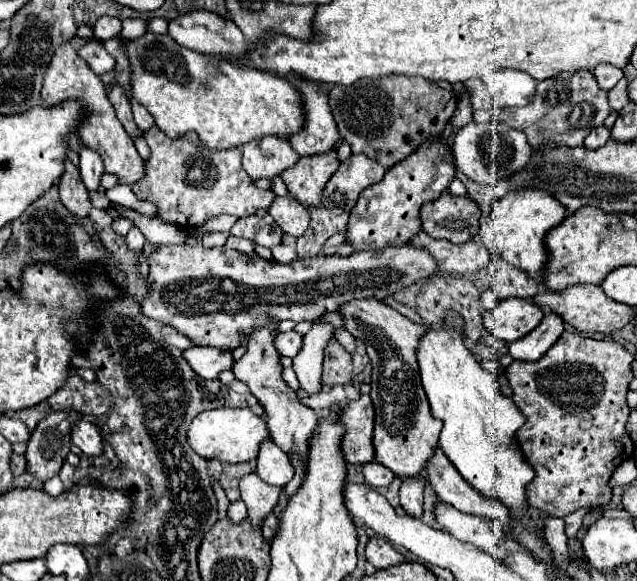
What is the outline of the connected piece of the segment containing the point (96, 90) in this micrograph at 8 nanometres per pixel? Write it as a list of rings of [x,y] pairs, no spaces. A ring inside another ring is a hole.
[[[71,37],[69,41],[65,41],[65,45],[59,45],[59,49],[55,51],[51,63],[45,69],[45,77],[43,77],[43,89],[41,89],[41,99],[45,105],[57,105],[65,99],[79,99],[81,105],[89,111],[89,119],[87,123],[81,125],[79,135],[85,141],[85,145],[93,151],[97,151],[105,163],[105,171],[117,175],[121,185],[133,185],[137,183],[143,173],[145,173],[145,161],[141,159],[141,155],[135,149],[133,139],[125,133],[123,125],[119,123],[119,119],[115,117],[115,109],[107,99],[107,91],[101,83],[101,79],[89,69],[89,65],[77,55],[77,51],[81,49],[83,43],[88,40],[81,37]]]

